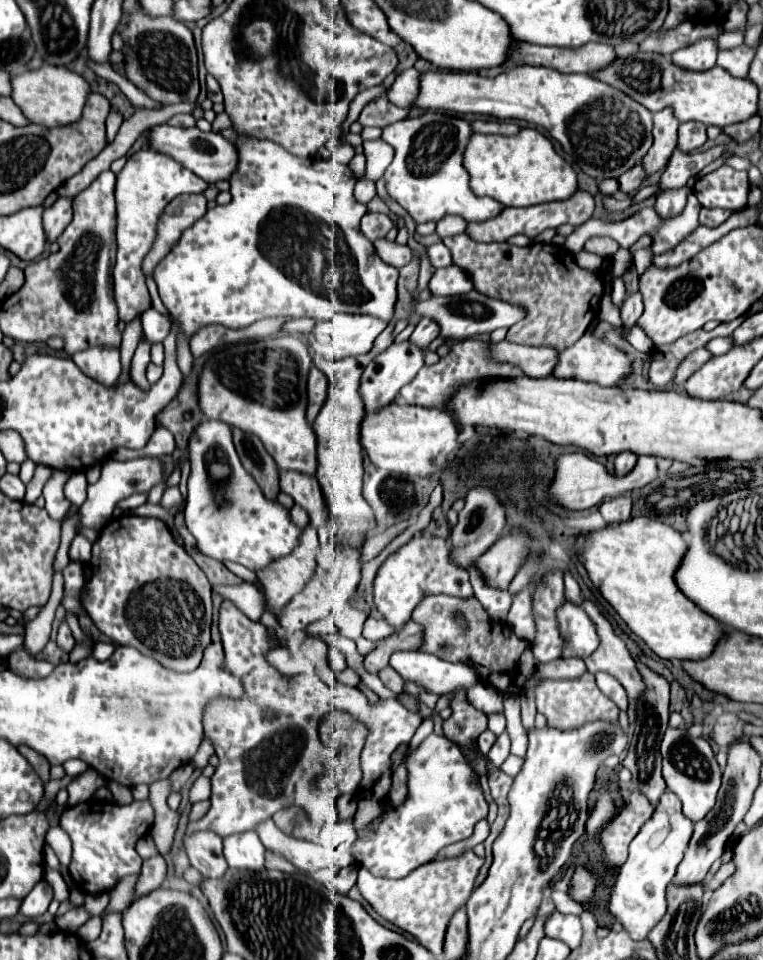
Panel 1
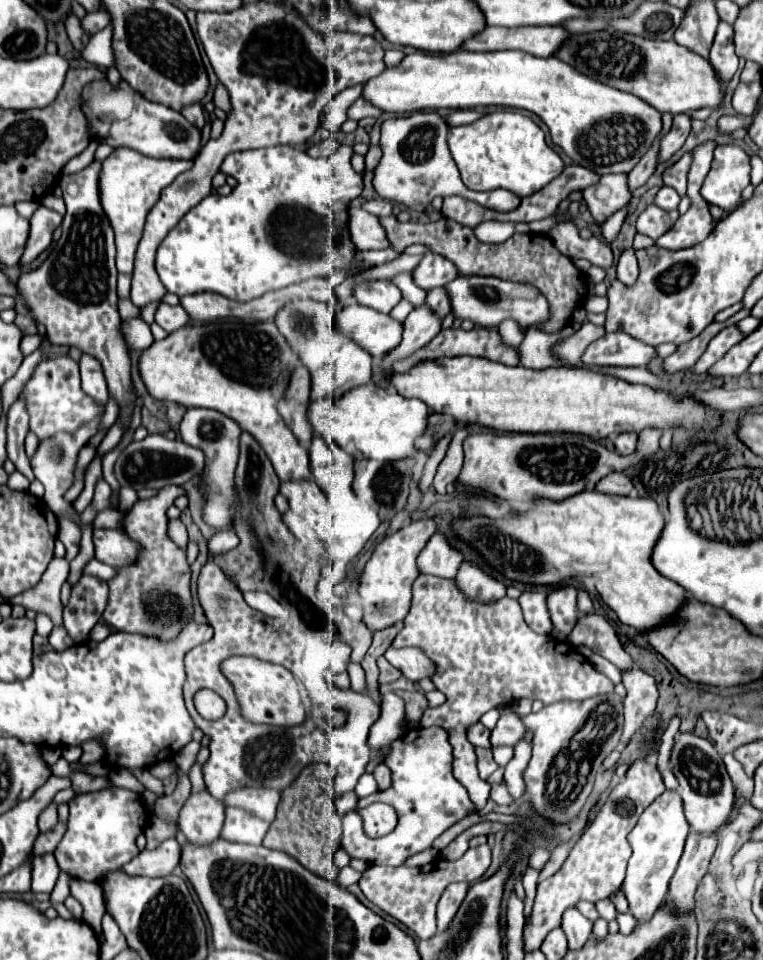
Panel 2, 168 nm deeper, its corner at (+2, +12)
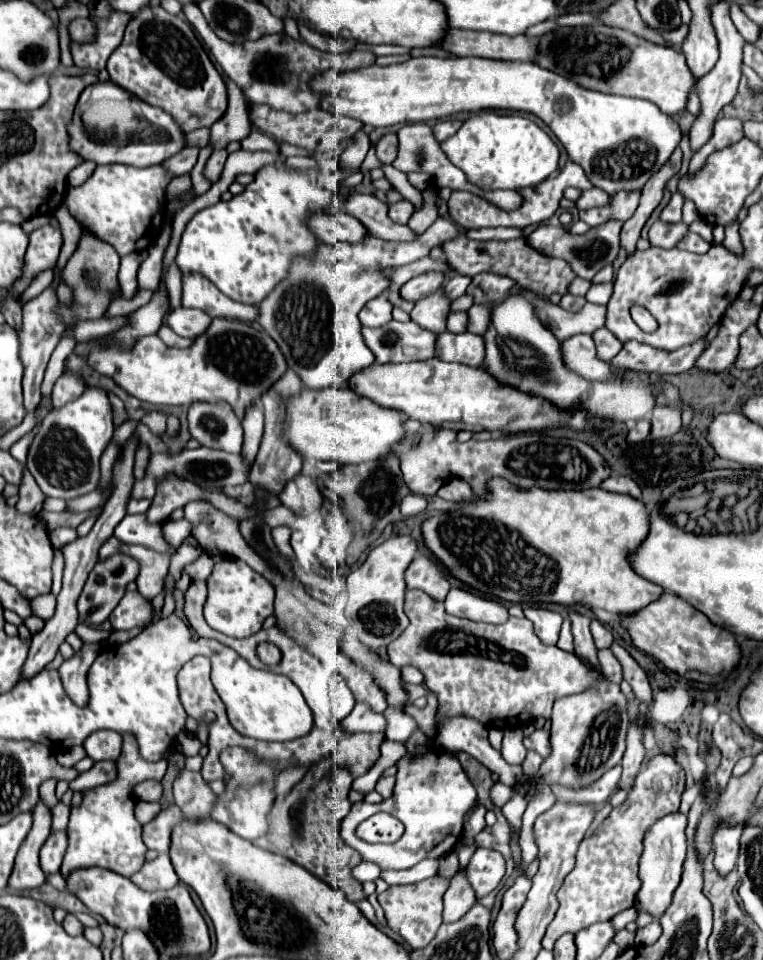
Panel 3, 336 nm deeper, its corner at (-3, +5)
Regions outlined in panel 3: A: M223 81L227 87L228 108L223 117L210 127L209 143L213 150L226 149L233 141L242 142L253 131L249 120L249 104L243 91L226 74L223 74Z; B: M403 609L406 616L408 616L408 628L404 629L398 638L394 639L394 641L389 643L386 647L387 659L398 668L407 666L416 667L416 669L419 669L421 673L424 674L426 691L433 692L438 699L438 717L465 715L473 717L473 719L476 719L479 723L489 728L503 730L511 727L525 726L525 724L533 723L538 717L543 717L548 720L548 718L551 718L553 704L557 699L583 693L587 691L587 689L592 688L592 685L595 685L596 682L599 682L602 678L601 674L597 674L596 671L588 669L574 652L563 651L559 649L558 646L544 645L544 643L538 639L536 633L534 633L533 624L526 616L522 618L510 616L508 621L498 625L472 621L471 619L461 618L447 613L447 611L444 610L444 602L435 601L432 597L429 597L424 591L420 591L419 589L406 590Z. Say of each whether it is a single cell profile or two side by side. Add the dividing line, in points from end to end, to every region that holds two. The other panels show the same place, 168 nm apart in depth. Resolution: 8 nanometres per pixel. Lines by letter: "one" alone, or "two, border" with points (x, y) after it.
A: one
B: one

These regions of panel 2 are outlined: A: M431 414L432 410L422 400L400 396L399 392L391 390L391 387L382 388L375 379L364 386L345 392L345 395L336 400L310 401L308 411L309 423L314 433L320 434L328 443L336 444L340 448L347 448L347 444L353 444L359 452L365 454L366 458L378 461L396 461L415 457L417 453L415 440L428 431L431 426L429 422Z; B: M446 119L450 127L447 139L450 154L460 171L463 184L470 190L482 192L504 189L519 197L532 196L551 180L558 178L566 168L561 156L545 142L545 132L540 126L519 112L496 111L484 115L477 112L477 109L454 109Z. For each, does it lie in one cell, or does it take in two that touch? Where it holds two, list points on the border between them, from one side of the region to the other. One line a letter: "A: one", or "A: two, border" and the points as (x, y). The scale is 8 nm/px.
A: one
B: two, border (483, 116), (470, 123), (450, 127)

